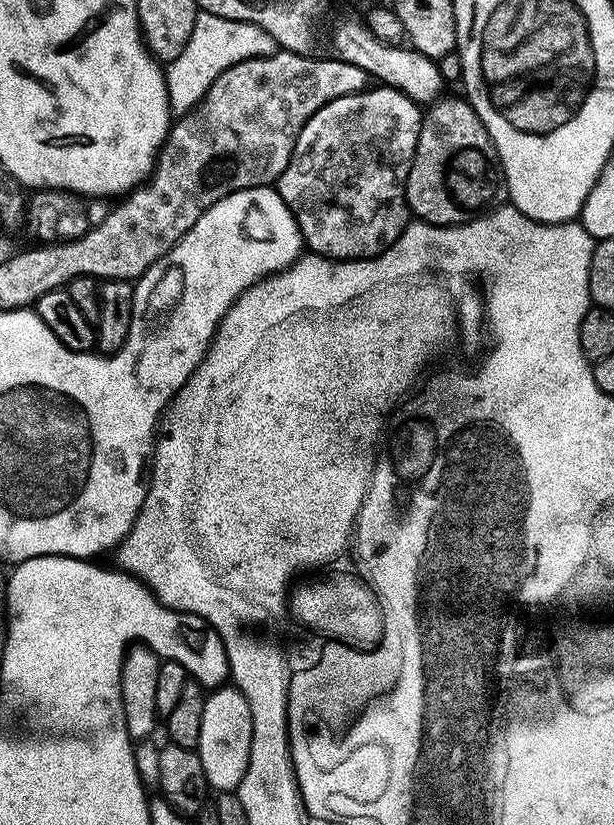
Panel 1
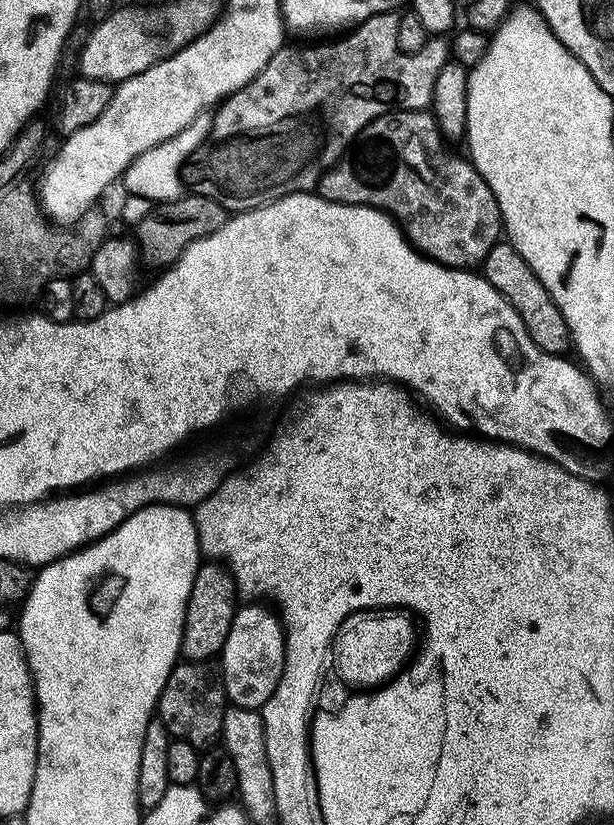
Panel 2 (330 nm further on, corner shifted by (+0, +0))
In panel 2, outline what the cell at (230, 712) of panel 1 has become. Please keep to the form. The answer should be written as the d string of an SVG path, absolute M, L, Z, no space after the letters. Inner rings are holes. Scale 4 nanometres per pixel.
M248 602L237 607L234 622L230 622L230 634L226 634L226 646L220 651L218 667L224 677L224 693L228 696L229 705L238 708L261 709L264 703L274 694L278 682L284 673L284 626L279 615L271 607L260 602Z

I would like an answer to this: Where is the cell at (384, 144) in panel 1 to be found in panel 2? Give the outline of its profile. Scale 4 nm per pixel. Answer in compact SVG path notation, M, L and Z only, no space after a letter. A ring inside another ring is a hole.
M393 110L387 112L385 116L379 116L377 120L367 124L367 126L364 127L363 135L363 139L361 139L347 155L324 173L324 177L320 179L318 185L319 196L324 200L333 200L336 204L361 204L363 208L379 208L380 211L387 212L388 215L400 225L400 229L402 229L405 236L408 237L408 243L411 244L421 256L426 256L428 259L438 262L439 264L444 264L448 268L472 270L477 266L483 265L486 254L498 243L502 236L500 207L494 198L494 194L490 190L490 186L482 178L479 170L472 165L471 159L465 158L463 155L461 155L462 157L455 156L454 153L447 152L447 150L444 149L444 147L446 147L444 133L441 132L436 117L432 115L431 111Z

